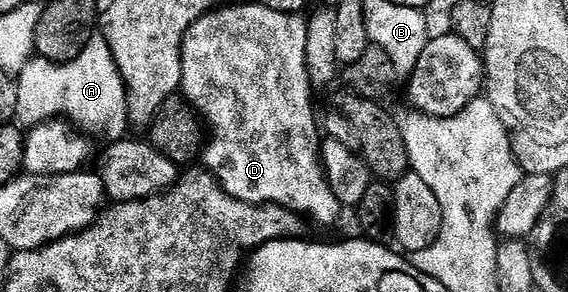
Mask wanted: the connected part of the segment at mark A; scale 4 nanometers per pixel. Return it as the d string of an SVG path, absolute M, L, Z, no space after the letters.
M105 40L89 42L72 62L56 63L36 56L25 64L16 82L16 118L21 125L31 128L63 118L86 132L103 128L103 134L110 140L118 140L127 133L128 94L116 62Z

